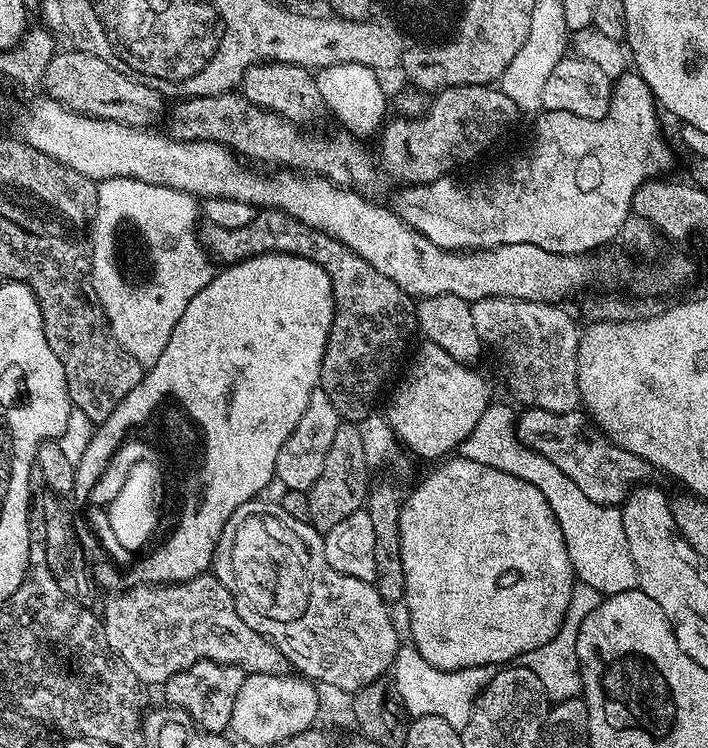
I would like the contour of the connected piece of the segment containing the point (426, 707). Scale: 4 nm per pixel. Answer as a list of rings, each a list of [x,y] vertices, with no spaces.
[[[402,646],[396,651],[394,665],[394,683],[397,694],[404,704],[404,709],[409,717],[437,716],[446,718],[450,726],[463,730],[468,725],[468,719],[472,713],[472,706],[476,703],[476,697],[480,691],[497,674],[497,669],[492,666],[474,666],[462,670],[438,670],[418,654],[418,650],[411,646]]]

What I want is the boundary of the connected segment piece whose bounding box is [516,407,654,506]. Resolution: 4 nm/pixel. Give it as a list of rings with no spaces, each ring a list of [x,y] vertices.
[[[525,407],[519,413],[516,422],[516,436],[531,452],[542,454],[546,462],[554,462],[590,502],[598,502],[602,506],[623,505],[629,492],[637,486],[644,486],[654,475],[650,462],[638,458],[638,454],[630,454],[630,450],[619,448],[613,440],[609,440],[583,411],[551,412],[541,408]]]

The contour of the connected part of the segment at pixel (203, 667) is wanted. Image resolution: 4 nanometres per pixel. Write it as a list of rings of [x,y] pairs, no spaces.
[[[199,660],[186,670],[174,674],[162,686],[162,692],[173,708],[186,710],[190,718],[203,732],[229,731],[234,714],[234,702],[238,699],[238,690],[242,690],[242,682],[246,673],[237,664],[219,664],[213,660]]]

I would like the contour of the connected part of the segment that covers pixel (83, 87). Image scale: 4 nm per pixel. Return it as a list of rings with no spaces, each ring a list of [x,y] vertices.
[[[60,50],[50,58],[42,81],[42,88],[48,91],[45,92],[47,99],[56,100],[70,110],[83,112],[86,116],[113,120],[132,128],[151,129],[159,120],[161,123],[165,119],[166,98],[158,90],[122,74],[122,70],[114,70],[114,66],[102,62],[102,58],[94,54],[71,51]]]

